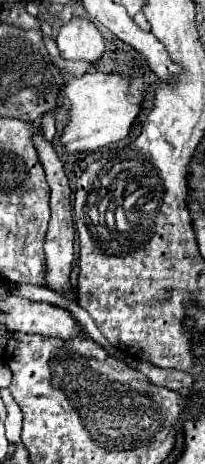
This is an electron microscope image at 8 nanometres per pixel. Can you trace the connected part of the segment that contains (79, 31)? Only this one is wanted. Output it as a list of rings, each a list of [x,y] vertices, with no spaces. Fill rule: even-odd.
[[[74,16],[60,28],[56,44],[64,60],[96,62],[104,54],[104,38],[100,30],[92,20],[82,16]]]

